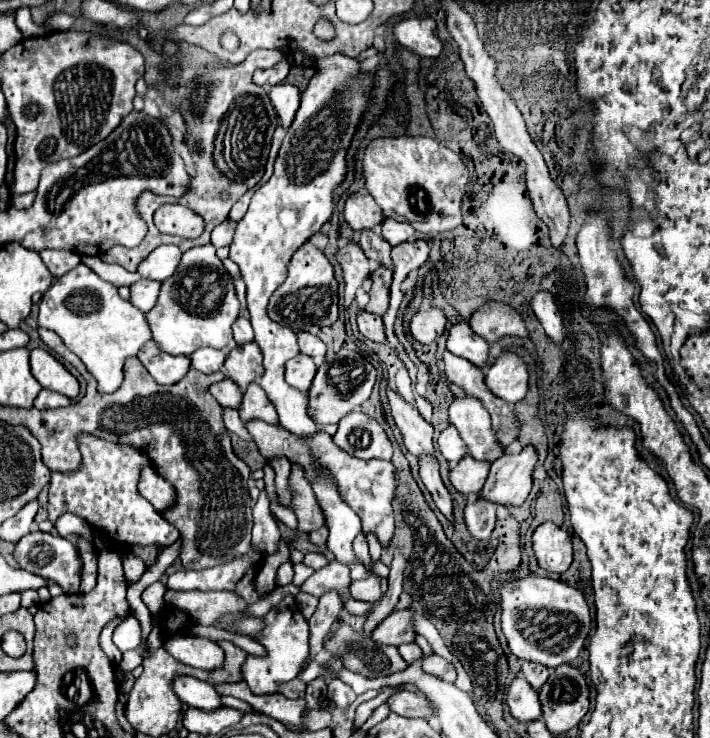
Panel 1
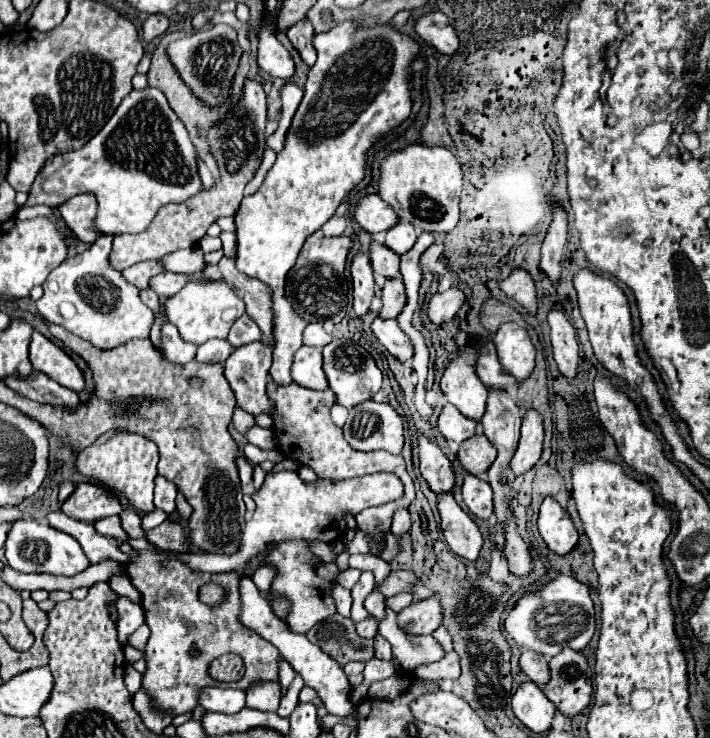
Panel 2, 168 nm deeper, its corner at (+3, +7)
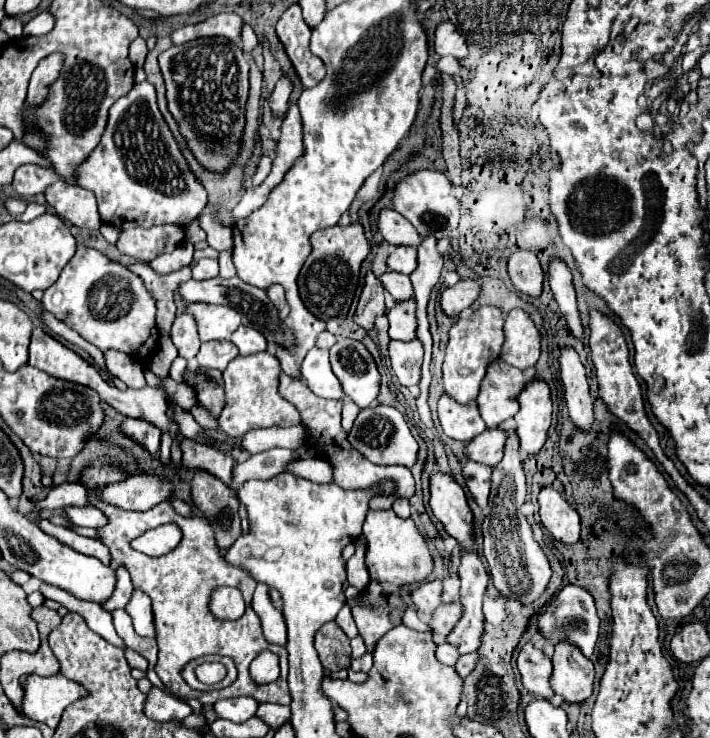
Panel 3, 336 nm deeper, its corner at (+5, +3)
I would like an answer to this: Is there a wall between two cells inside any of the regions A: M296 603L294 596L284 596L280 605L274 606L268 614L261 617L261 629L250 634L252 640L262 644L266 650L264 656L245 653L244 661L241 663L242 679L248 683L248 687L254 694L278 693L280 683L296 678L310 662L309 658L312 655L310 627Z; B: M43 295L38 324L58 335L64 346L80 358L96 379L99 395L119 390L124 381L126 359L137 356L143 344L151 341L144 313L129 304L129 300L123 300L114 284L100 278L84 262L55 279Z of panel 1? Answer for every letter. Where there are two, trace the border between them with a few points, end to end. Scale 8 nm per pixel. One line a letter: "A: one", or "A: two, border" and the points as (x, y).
A: one
B: one

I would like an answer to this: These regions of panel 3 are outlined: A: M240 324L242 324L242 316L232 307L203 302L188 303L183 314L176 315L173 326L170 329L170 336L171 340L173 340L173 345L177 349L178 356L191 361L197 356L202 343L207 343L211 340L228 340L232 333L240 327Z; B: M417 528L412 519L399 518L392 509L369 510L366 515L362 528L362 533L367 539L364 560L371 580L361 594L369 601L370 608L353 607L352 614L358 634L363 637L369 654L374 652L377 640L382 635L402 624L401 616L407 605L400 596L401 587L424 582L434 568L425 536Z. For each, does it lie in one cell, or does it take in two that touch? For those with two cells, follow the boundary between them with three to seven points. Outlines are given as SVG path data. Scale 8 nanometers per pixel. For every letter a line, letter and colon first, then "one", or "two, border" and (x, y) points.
A: two, border (183, 314), (189, 313), (192, 316), (201, 344)
B: one

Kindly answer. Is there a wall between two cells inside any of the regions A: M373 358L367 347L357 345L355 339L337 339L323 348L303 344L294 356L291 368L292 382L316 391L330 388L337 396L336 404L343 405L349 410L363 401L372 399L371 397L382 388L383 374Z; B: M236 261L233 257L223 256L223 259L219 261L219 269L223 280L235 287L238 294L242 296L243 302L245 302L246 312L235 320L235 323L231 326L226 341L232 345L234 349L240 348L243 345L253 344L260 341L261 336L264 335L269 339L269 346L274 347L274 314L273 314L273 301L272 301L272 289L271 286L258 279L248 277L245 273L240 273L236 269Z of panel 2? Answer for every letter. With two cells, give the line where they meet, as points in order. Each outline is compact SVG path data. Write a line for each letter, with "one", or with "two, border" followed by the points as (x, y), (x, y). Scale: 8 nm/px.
A: two, border (322, 348), (322, 368), (329, 387)
B: two, border (245, 312), (261, 329), (262, 334)

